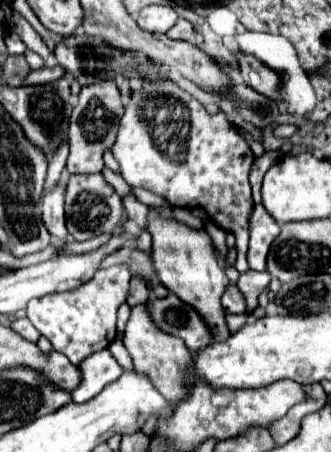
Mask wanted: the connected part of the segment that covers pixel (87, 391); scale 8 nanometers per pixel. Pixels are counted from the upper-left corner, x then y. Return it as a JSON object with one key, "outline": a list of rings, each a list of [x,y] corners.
{"outline":[[[108,348],[90,354],[90,358],[80,362],[80,370],[82,386],[78,386],[78,390],[72,390],[74,402],[86,402],[94,398],[94,394],[100,394],[104,386],[114,382],[114,378],[118,378],[124,372],[124,368],[116,362]]]}

